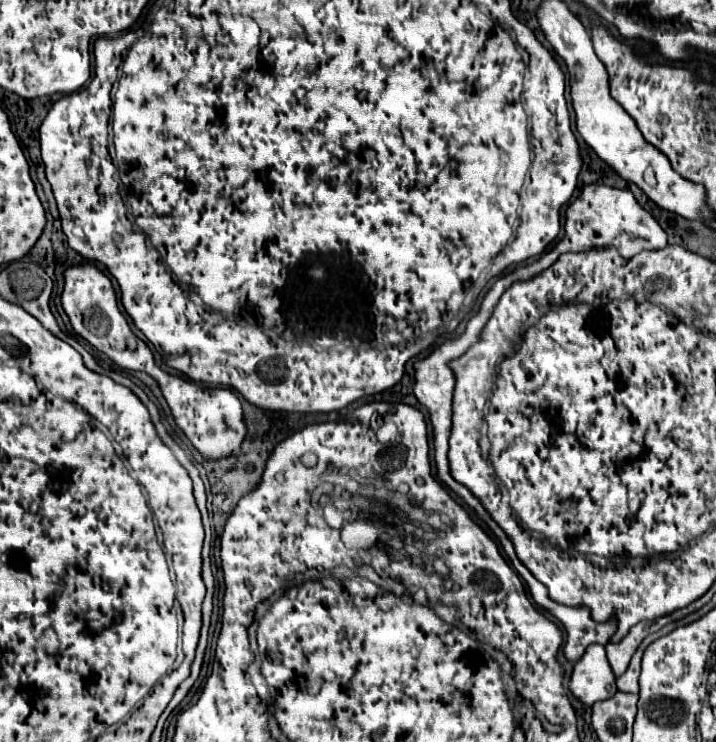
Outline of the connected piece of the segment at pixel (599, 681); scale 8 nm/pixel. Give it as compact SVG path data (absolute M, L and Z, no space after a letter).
M591 645L585 655L575 663L569 689L589 707L595 701L603 701L615 695L615 675L609 667L609 661L605 659L603 645Z

